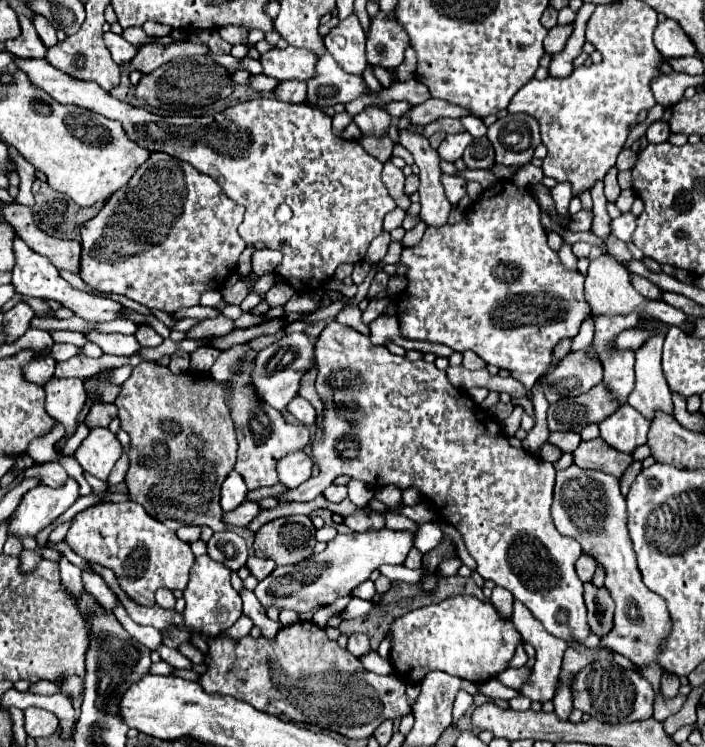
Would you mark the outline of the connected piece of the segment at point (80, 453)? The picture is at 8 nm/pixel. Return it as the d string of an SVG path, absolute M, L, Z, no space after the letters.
M96 427L76 449L74 459L86 473L106 481L120 455L122 455L122 445L116 439L116 435L110 433L110 429L106 427Z

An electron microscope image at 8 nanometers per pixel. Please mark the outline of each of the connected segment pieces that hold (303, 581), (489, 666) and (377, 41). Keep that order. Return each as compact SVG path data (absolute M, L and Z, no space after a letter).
M386 527L382 531L336 535L328 541L322 553L290 567L276 567L264 581L260 581L260 603L264 607L276 605L278 609L294 609L298 615L308 615L322 603L334 603L338 597L350 595L350 591L366 581L380 565L403 564L412 549L412 539L414 535L410 531Z
M468 595L408 611L392 621L386 635L392 641L390 663L394 673L414 685L422 683L430 671L444 671L472 683L484 683L508 669L514 649L522 641L512 621L504 621L492 603L482 603Z
M378 11L374 17L370 17L370 31L366 37L366 59L370 65L378 65L384 69L396 69L404 61L404 51L408 47L410 37L406 35L406 29L398 23L396 13L382 13Z

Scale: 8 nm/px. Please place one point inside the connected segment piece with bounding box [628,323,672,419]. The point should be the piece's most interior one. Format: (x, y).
(651, 394)

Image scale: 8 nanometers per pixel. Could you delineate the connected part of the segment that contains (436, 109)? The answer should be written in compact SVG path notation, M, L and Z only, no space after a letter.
M428 99L416 107L412 107L408 113L406 113L412 121L412 125L428 125L436 119L442 119L442 117L452 117L452 119L460 119L460 117L466 117L470 115L470 111L466 111L464 107L458 107L454 103L448 103L448 101L442 101L442 99Z

